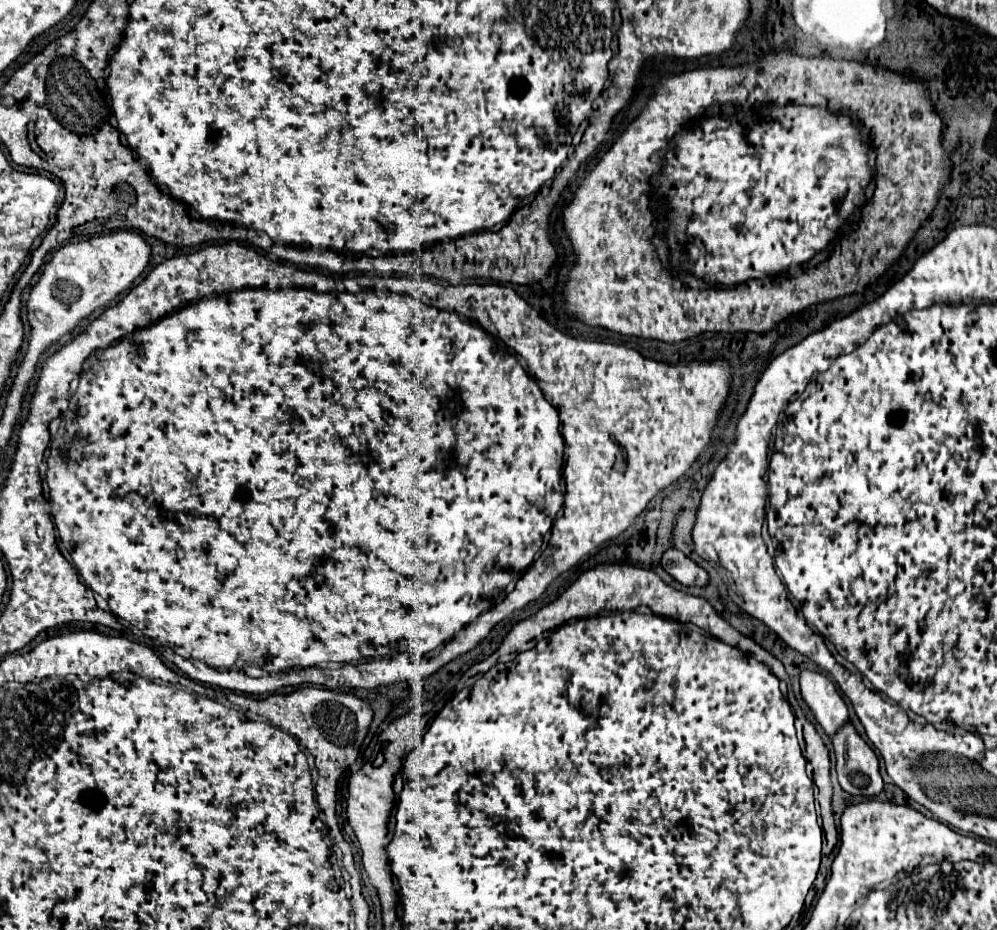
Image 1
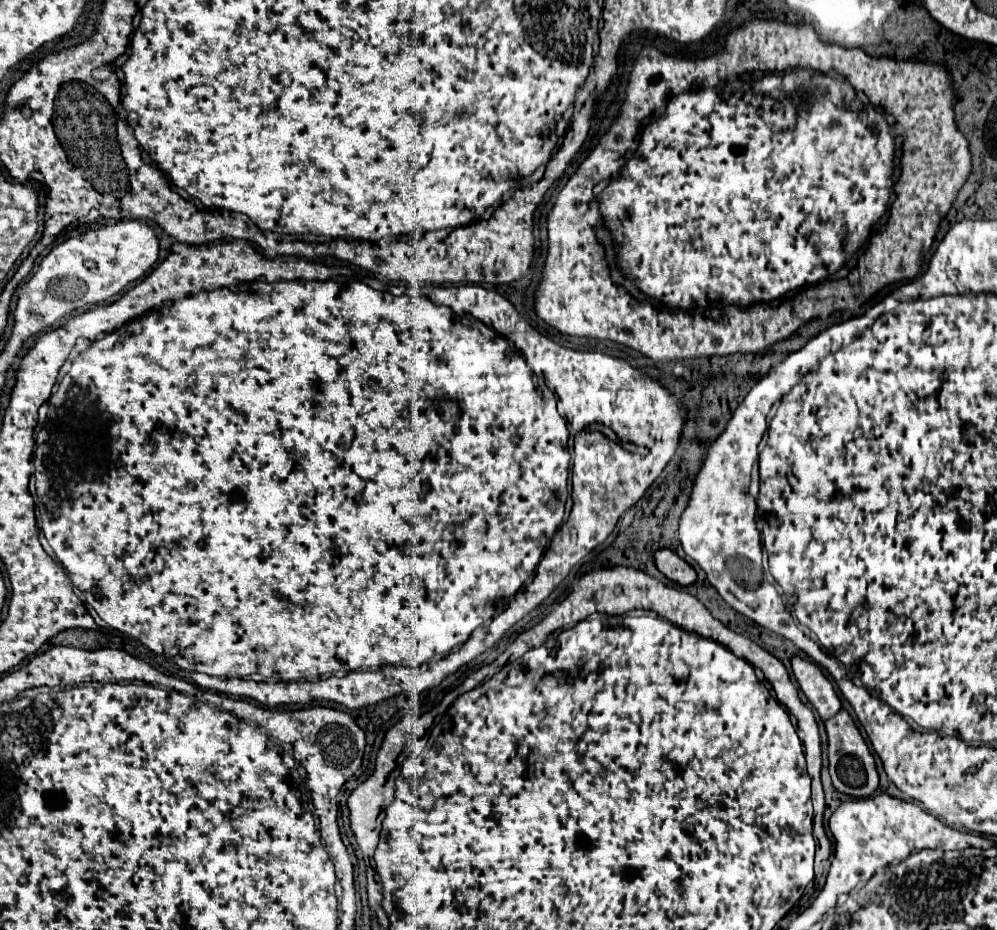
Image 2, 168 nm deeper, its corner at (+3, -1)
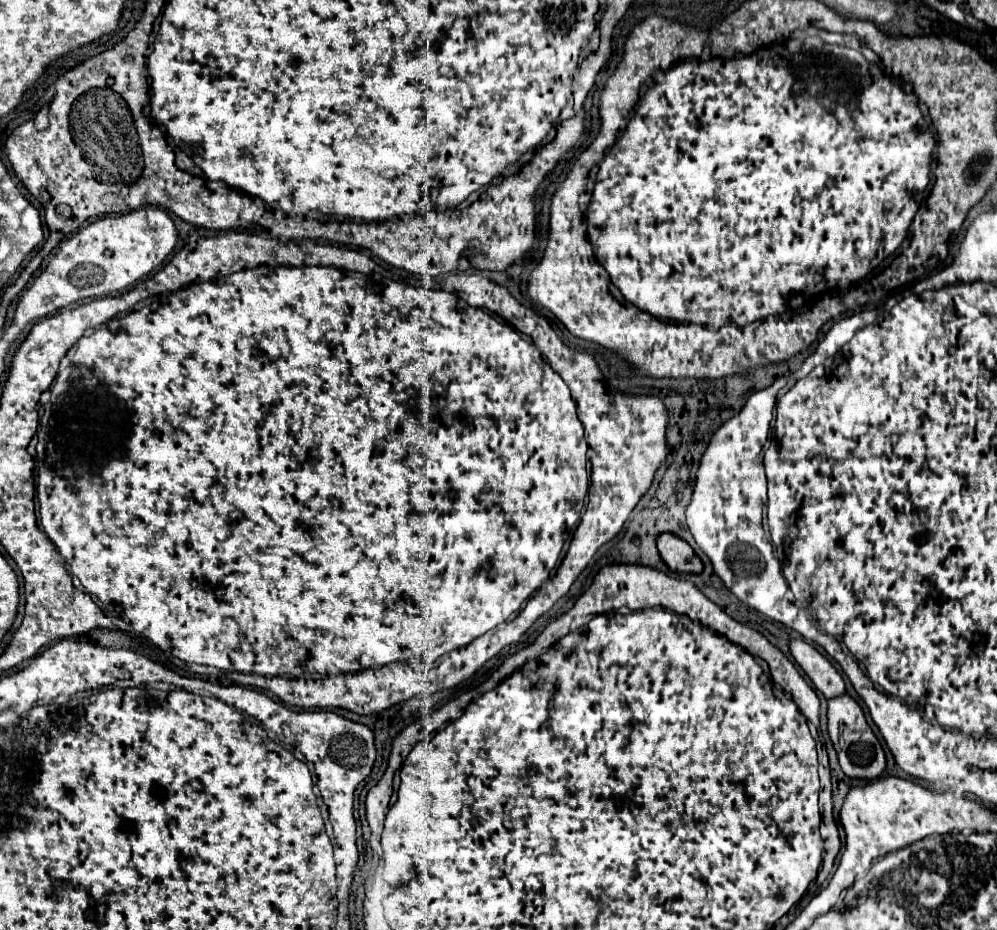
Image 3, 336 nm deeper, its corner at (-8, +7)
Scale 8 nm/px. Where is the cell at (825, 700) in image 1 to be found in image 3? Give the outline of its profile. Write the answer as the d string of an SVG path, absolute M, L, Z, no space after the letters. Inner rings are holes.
M791 640L789 648L791 648L791 656L795 658L795 662L805 670L805 674L811 678L815 688L823 692L827 700L839 694L845 694L843 676L833 668L833 664L821 652L817 652L805 640Z

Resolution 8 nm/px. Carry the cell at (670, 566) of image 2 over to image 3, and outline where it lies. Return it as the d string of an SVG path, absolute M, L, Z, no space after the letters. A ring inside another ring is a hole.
M661 534L657 538L657 548L663 558L663 562L673 570L673 572L685 572L685 574L701 574L703 562L697 558L693 548L673 536L673 534Z

